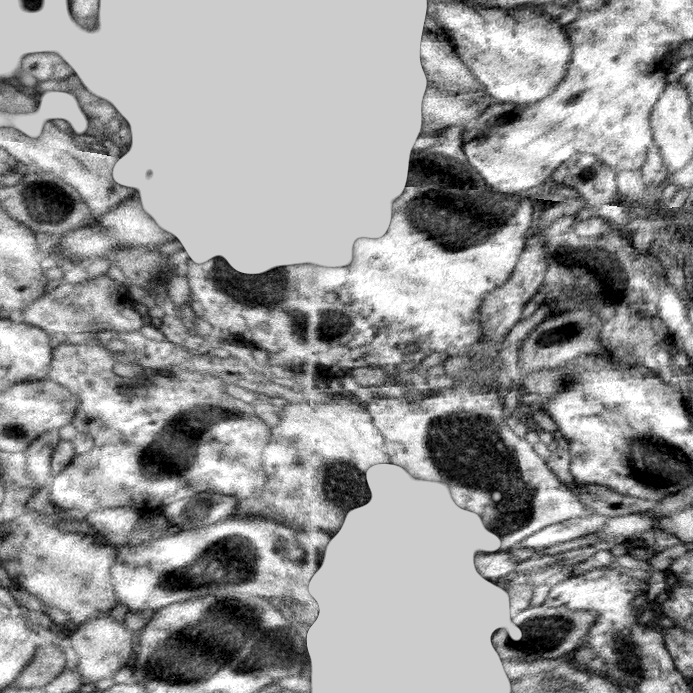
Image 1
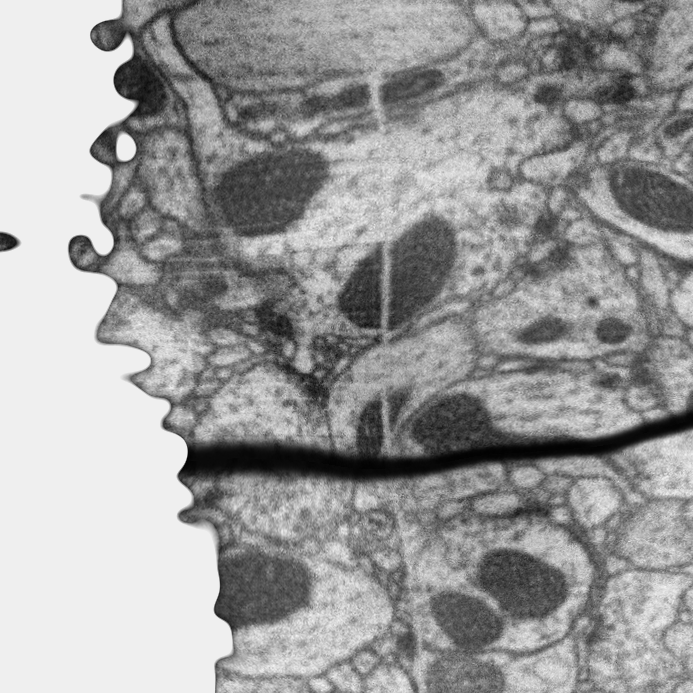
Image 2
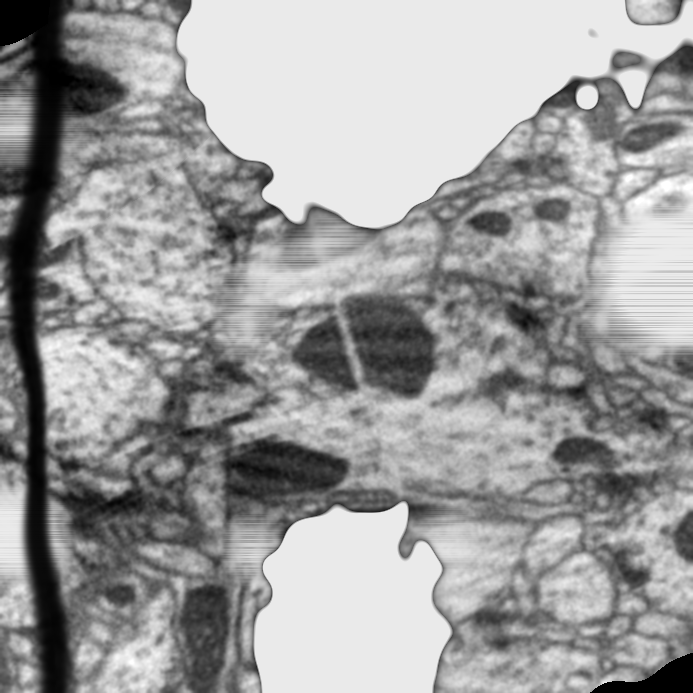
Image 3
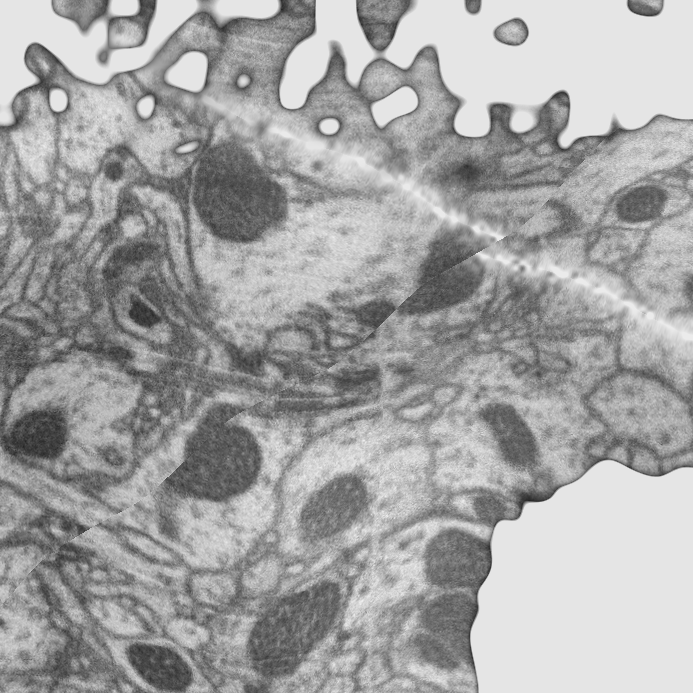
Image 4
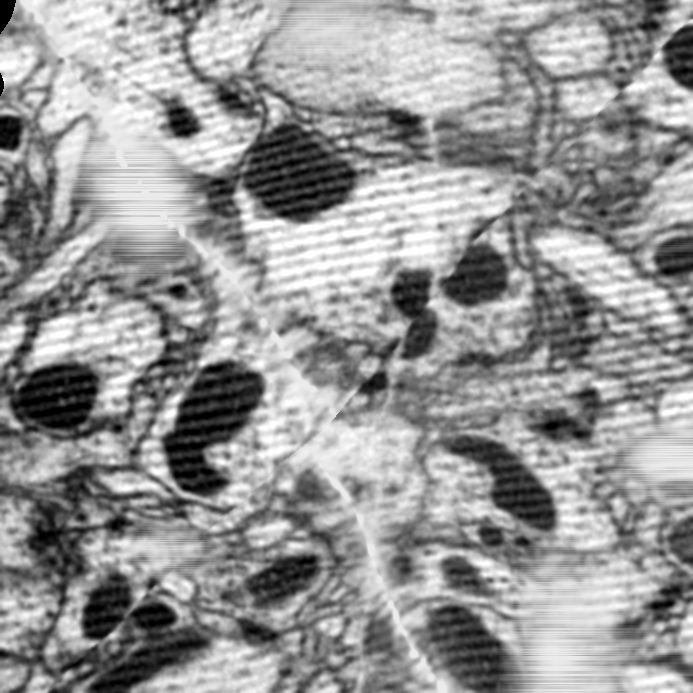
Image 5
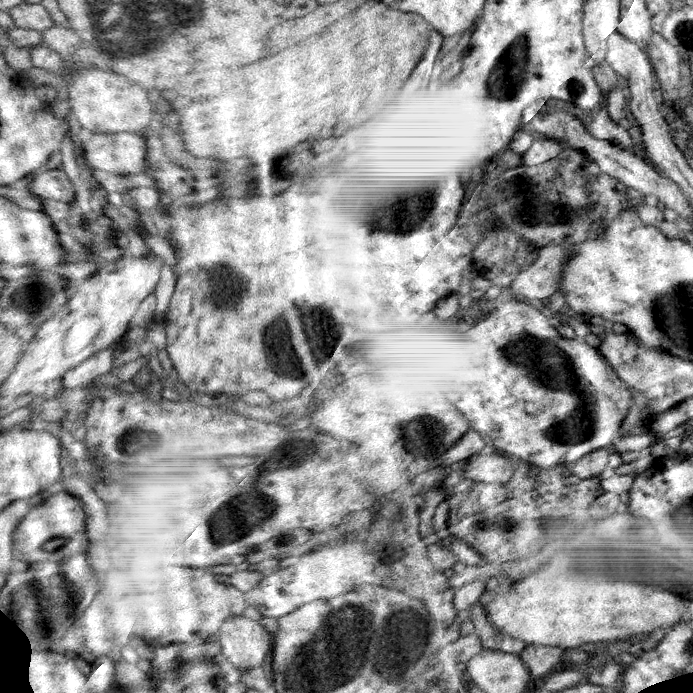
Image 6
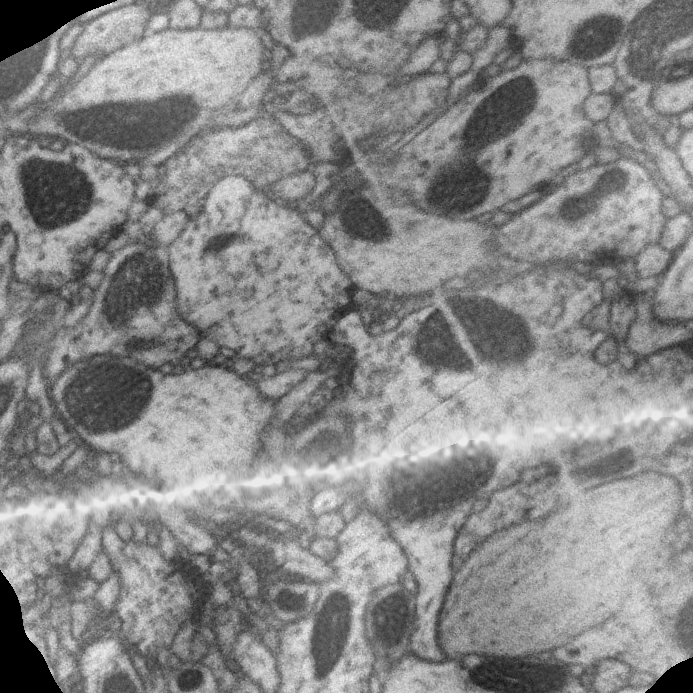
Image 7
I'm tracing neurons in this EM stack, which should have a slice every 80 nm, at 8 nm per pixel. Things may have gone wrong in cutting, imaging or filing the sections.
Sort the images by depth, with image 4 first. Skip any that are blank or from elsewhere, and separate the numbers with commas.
4, 1, 5, 6, 7, 2, 3

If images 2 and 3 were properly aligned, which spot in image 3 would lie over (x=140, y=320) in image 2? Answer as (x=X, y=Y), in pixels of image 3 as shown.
(x=98, y=410)

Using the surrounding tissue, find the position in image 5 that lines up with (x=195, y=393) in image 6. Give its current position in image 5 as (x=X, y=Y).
(x=516, y=360)

